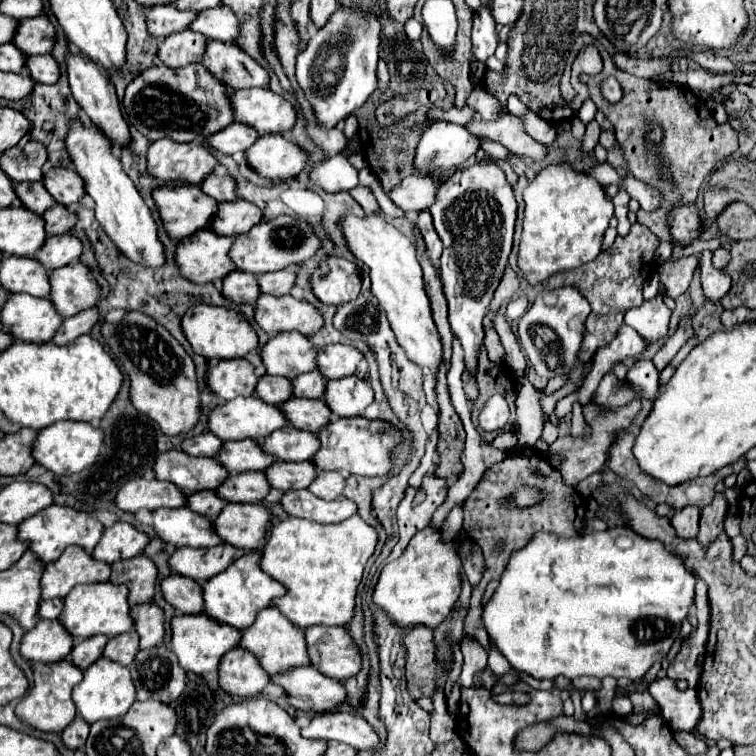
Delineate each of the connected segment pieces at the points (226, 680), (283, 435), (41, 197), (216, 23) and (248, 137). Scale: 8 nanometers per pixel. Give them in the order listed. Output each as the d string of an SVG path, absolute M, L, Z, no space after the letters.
M233 648L219 662L219 688L231 696L257 696L271 682L251 652Z
M285 426L259 440L259 446L265 454L281 458L285 462L303 462L319 450L319 440L311 432L301 432Z
M15 182L13 188L23 206L35 214L43 214L55 204L53 196L43 188L43 182Z
M215 6L199 12L191 22L191 30L207 36L209 40L233 42L239 34L239 20L227 6Z
M233 122L227 128L215 132L209 138L209 146L223 152L223 154L235 154L235 152L247 150L255 142L255 136L259 136L255 132L255 128L251 128L247 124Z

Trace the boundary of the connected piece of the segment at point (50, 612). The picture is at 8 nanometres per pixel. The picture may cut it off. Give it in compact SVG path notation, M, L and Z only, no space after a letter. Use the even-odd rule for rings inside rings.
M53 598L53 600L45 600L39 604L39 616L45 620L55 620L63 610L63 600L61 598Z

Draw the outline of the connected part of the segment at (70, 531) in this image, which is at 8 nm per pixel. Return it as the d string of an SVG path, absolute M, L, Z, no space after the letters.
M57 504L47 506L45 510L37 512L35 516L19 524L19 540L29 540L29 550L35 552L35 556L39 556L43 562L57 560L61 552L71 544L91 552L99 542L101 534L103 534L103 524L95 516L81 510L73 510L69 506L57 506Z

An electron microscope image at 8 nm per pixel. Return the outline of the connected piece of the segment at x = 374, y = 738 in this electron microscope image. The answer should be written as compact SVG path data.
M325 712L311 718L309 726L301 730L303 738L337 740L353 746L355 750L369 750L379 744L379 736L359 714L349 712Z

